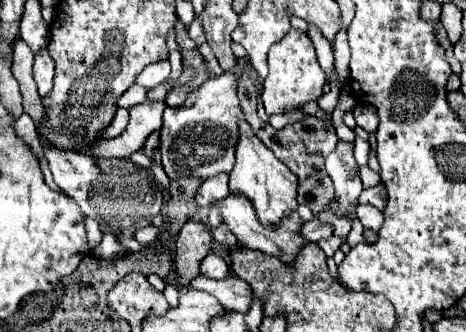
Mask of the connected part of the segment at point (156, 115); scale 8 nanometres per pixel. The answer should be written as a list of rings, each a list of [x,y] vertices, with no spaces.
[[[143,101],[129,109],[129,125],[117,139],[103,139],[103,147],[109,157],[129,157],[133,151],[139,151],[143,141],[163,125],[165,101]]]

